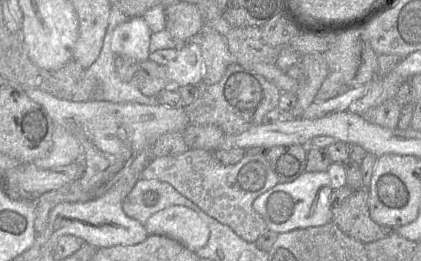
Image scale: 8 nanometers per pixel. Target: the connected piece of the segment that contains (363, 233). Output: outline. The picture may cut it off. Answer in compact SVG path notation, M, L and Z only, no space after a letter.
M367 189L355 190L340 206L333 207L331 222L363 244L382 239L393 232L390 227L379 225L371 219Z

